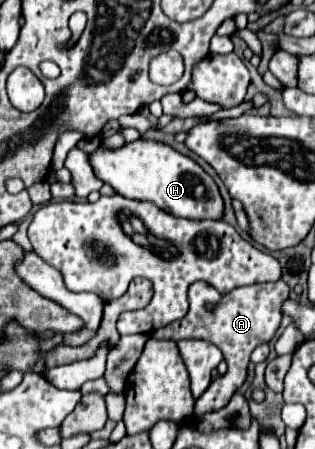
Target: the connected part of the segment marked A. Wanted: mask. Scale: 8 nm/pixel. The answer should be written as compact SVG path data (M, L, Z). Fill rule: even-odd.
M196 281L188 289L188 315L180 321L174 321L172 325L160 327L158 331L152 333L156 339L172 339L172 341L202 339L202 341L214 343L224 353L228 371L224 377L214 379L210 383L210 387L204 391L204 395L196 401L196 415L222 409L224 405L228 405L228 401L236 393L236 389L240 385L244 385L244 381L248 377L250 355L258 345L270 343L272 337L276 335L280 321L282 321L282 305L288 299L288 293L290 293L290 287L284 281L276 281L276 283L256 283L256 285L240 287L222 297L212 285L204 283L204 281ZM210 301L216 303L216 309L212 313L204 309L204 303L210 303Z

